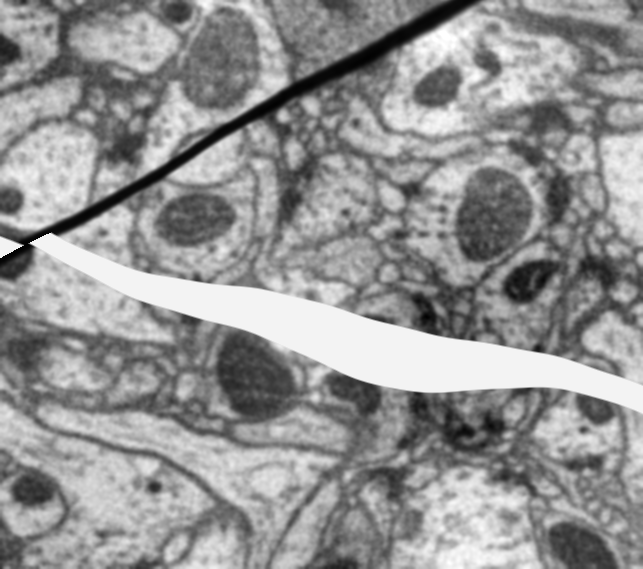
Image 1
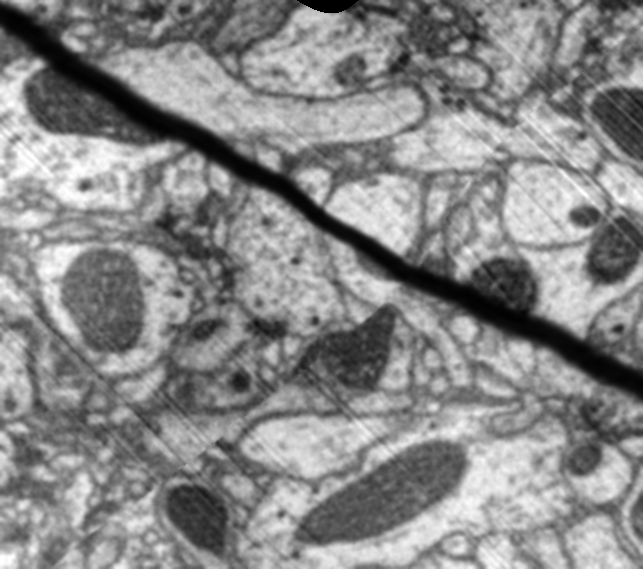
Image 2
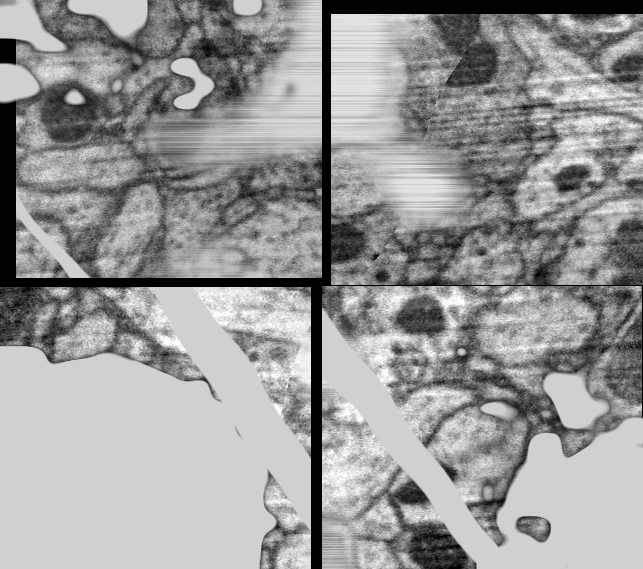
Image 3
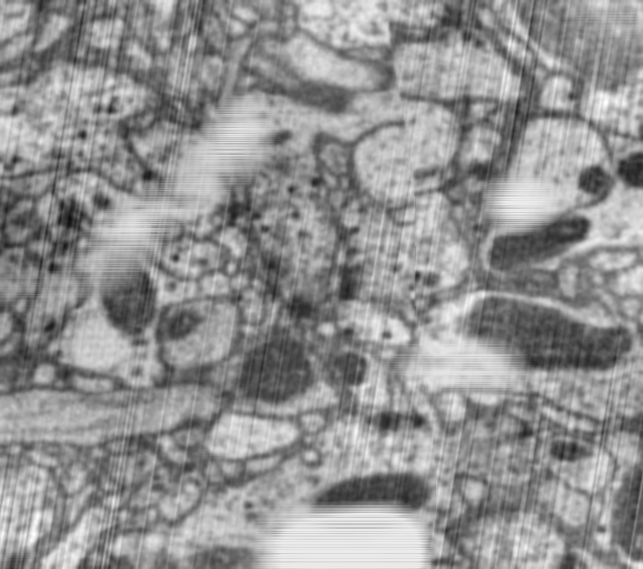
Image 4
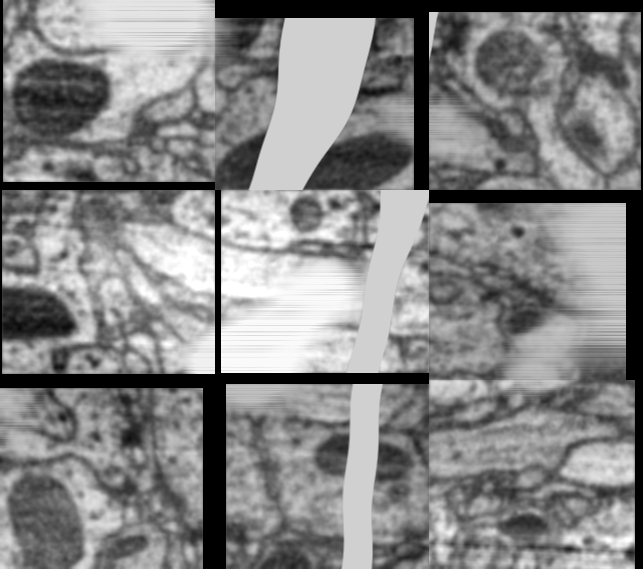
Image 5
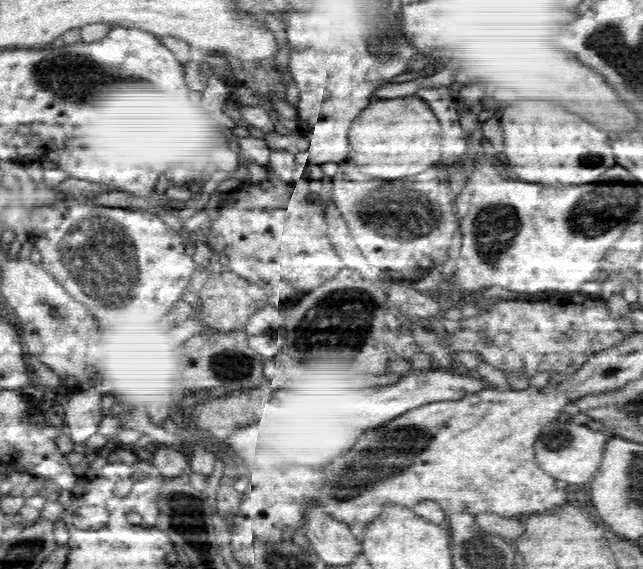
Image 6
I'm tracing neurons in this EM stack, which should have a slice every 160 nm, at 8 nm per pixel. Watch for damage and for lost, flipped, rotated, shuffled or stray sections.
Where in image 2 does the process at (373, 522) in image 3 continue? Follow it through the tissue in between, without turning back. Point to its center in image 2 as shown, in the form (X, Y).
(626, 188)

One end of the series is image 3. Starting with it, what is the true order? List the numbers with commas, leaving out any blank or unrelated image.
3, 1, 6, 2, 5, 4

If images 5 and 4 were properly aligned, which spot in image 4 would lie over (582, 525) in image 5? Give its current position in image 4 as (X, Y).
(236, 499)

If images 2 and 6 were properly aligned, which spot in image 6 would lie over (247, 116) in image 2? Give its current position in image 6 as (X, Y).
(275, 51)

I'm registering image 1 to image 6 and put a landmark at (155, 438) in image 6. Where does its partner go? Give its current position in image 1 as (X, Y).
(437, 444)

